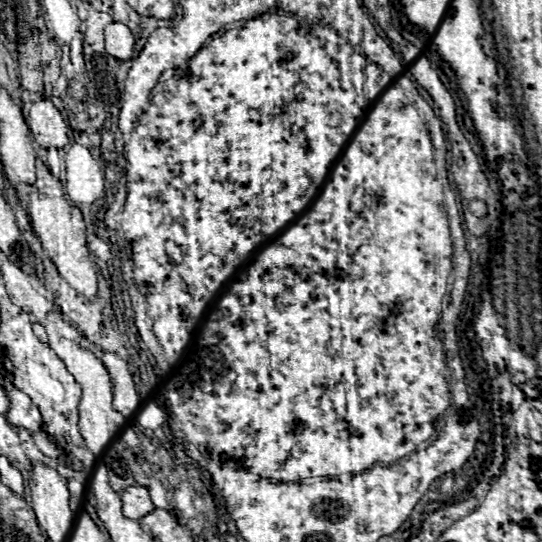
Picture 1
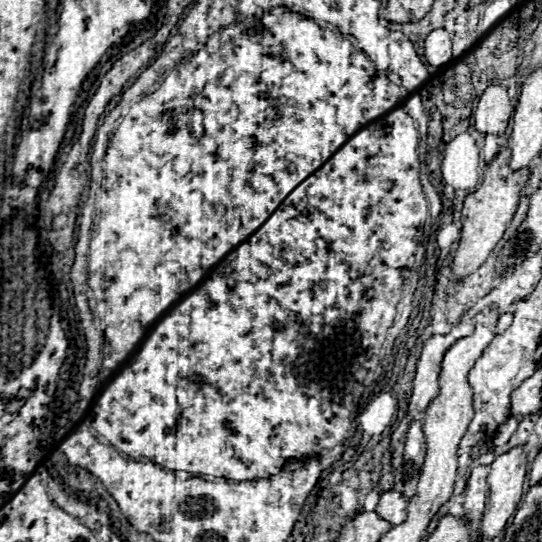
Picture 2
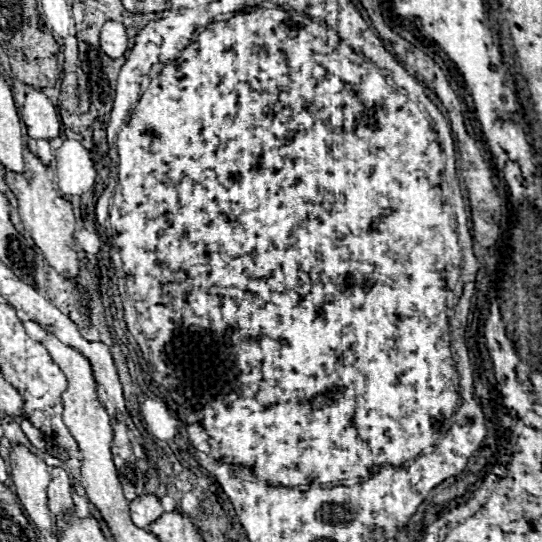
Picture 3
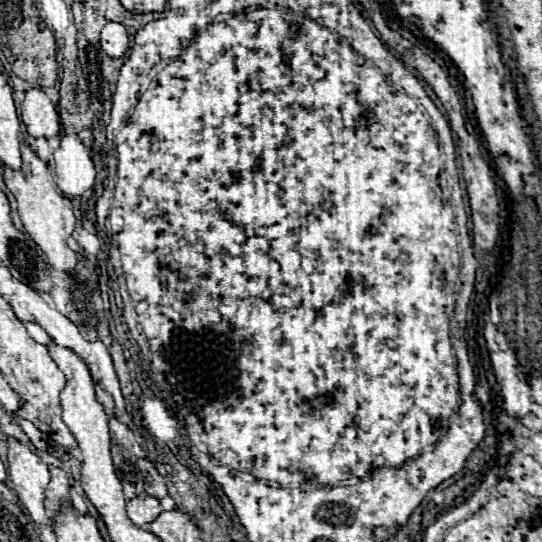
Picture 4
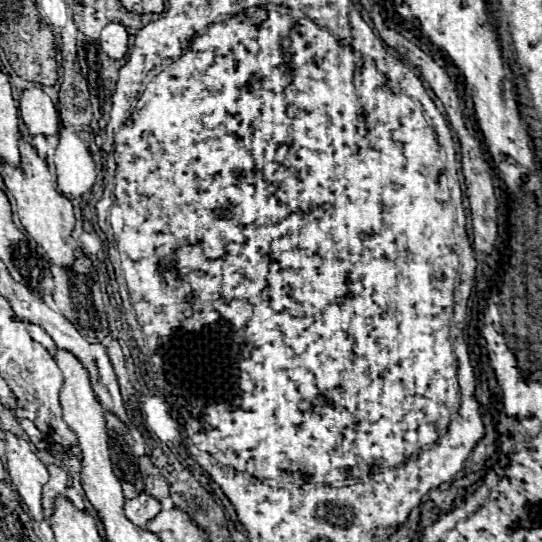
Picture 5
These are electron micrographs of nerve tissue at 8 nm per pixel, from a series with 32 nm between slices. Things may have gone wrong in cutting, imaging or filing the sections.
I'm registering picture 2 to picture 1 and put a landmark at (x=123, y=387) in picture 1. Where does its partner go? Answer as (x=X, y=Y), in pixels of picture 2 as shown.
(x=426, y=372)

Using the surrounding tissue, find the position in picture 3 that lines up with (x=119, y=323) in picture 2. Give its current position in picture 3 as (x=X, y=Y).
(x=433, y=312)

